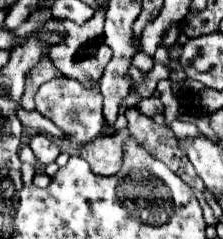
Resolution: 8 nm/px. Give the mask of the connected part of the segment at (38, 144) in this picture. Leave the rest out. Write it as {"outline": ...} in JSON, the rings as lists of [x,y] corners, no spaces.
{"outline":[[[37,134],[37,136],[31,138],[31,150],[35,152],[37,160],[39,160],[43,166],[47,166],[49,162],[53,162],[53,160],[59,156],[57,144],[55,144],[51,138],[43,136],[43,134]]]}

